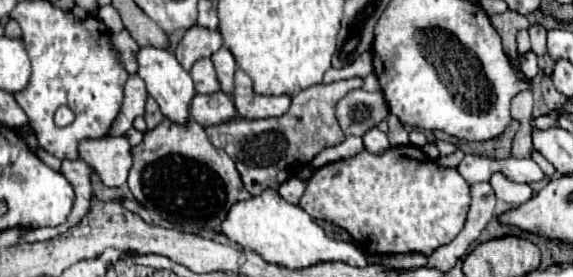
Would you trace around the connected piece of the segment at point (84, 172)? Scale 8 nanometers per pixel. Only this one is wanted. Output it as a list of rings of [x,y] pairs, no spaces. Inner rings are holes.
[[[64,158],[62,160],[62,168],[60,172],[66,176],[66,180],[72,184],[72,188],[76,190],[76,204],[74,204],[74,224],[80,220],[82,214],[88,212],[90,208],[90,194],[92,194],[92,186],[90,186],[90,166],[76,158]]]

